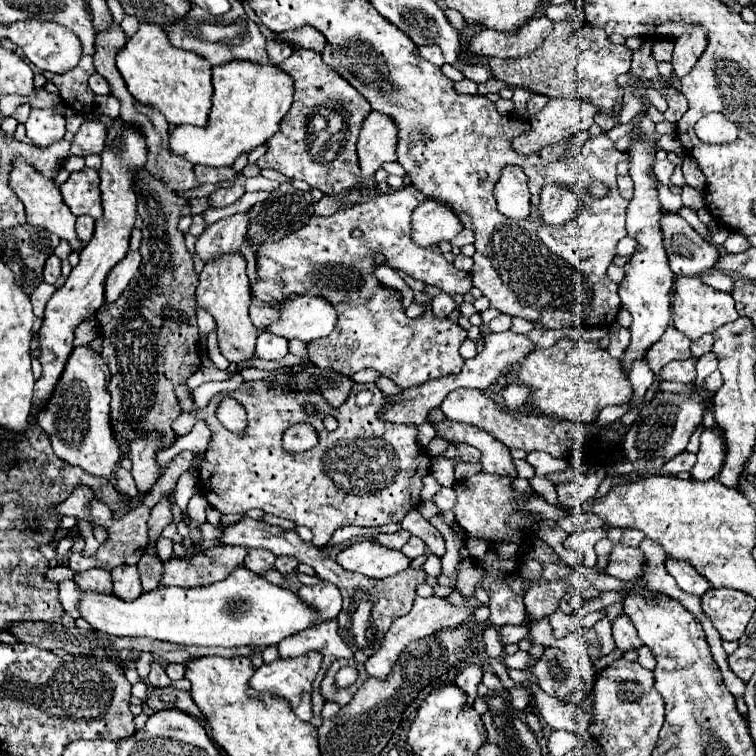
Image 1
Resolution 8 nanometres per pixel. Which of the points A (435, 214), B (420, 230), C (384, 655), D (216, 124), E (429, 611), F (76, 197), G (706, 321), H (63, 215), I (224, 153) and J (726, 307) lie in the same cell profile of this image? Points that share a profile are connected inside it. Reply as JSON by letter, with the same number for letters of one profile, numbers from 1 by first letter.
{"A":1,"B":1,"C":2,"D":3,"E":2,"F":4,"G":5,"H":6,"I":3,"J":5}

